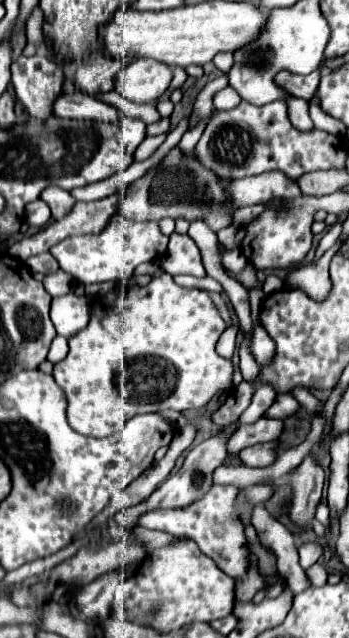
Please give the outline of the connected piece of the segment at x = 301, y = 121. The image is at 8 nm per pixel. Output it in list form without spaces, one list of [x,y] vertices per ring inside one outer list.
[[[303,104],[303,108],[293,108],[289,112],[289,118],[291,118],[293,126],[299,128],[299,130],[303,130],[303,132],[309,132],[313,128],[313,122],[311,122],[309,112],[307,112],[307,104]]]

